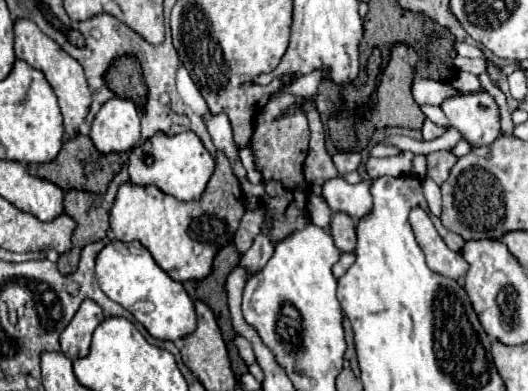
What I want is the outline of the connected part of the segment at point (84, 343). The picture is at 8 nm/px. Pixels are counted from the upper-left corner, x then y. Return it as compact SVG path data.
M86 298L76 316L70 320L70 324L64 328L64 332L60 334L60 346L62 346L62 352L70 358L70 360L76 360L76 358L82 358L88 354L90 350L90 340L92 340L92 332L96 330L96 326L104 320L102 316L102 308Z

